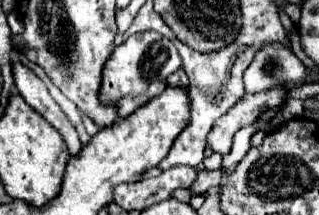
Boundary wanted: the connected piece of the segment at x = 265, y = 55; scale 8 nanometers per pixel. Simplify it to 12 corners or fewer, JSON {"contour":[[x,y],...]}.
{"contour":[[265,46],[245,70],[245,92],[301,82],[289,48]]}

